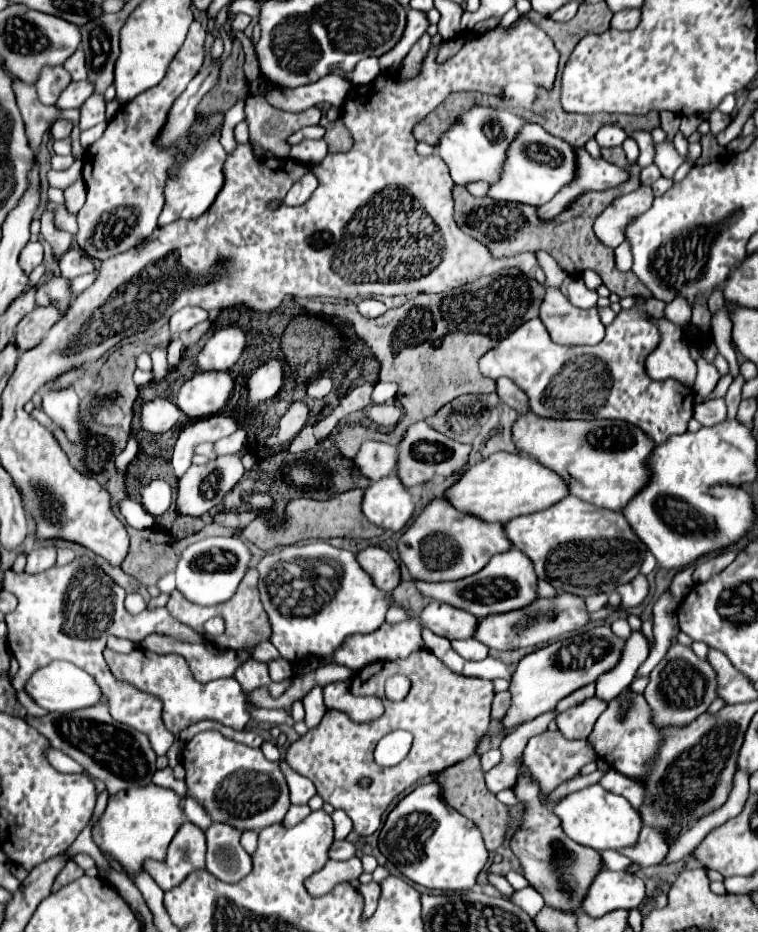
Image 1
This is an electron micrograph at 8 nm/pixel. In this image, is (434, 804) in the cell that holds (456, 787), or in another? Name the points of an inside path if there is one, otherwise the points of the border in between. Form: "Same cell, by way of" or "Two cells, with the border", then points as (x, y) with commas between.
Two cells, with the border (434, 777), (438, 781), (440, 789), (442, 789), (444, 801), (450, 807), (456, 809), (458, 813), (465, 815), (478, 825), (482, 832), (482, 837)

